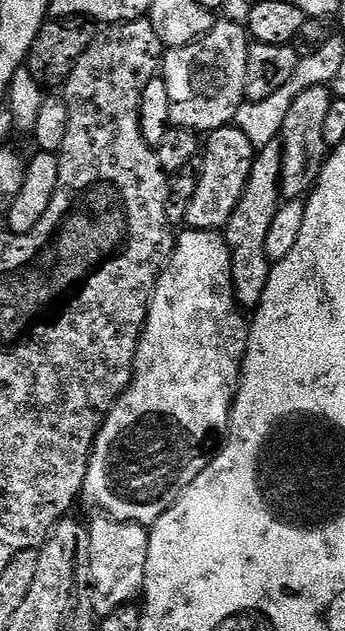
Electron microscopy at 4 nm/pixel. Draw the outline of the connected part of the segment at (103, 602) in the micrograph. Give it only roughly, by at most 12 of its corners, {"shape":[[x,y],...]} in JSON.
{"shape":[[96,529],[94,592],[105,615],[145,588],[149,530]]}

